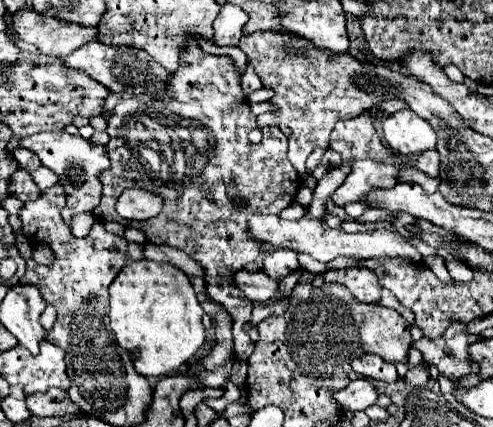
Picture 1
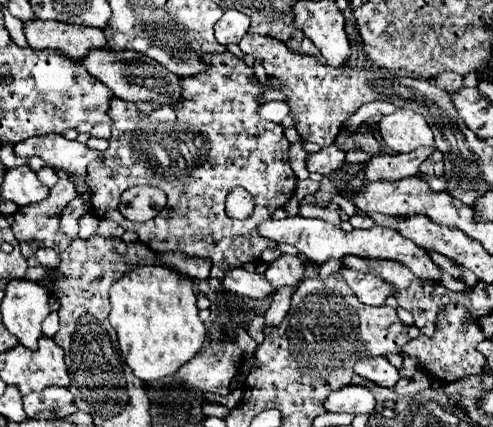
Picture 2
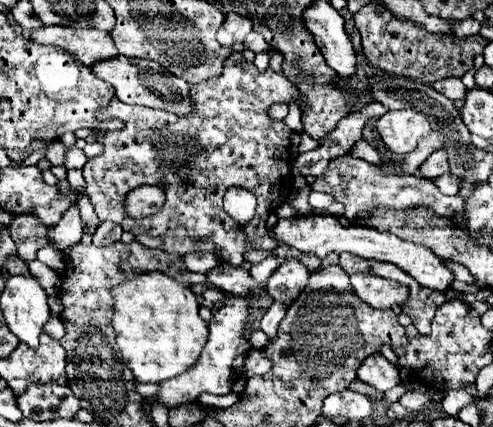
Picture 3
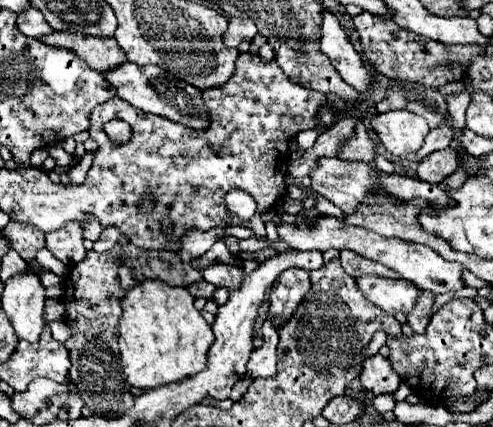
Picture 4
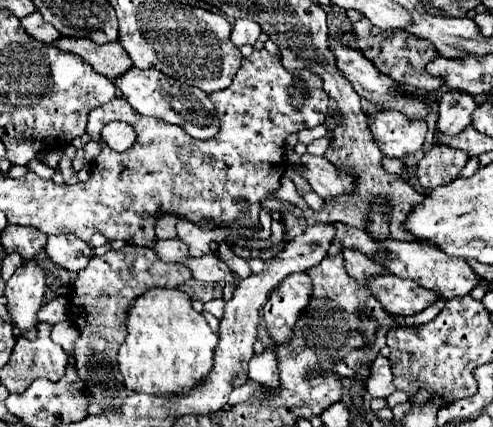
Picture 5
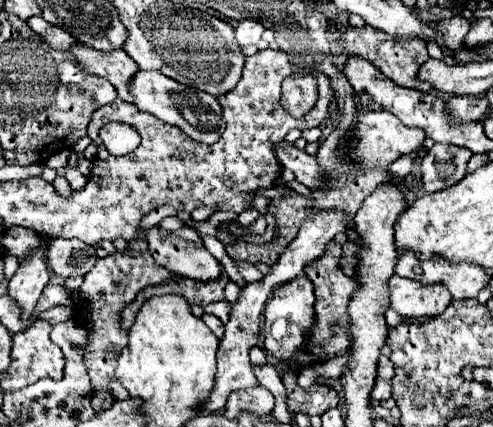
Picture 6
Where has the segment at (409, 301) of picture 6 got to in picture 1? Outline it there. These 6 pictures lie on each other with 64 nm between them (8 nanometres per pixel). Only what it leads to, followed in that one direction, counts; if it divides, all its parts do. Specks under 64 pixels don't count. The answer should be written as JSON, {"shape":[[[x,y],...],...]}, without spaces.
{"shape":[[[344,268],[344,270],[328,270],[326,282],[338,282],[346,286],[360,302],[378,304],[380,302],[380,282],[376,272],[368,268]]]}

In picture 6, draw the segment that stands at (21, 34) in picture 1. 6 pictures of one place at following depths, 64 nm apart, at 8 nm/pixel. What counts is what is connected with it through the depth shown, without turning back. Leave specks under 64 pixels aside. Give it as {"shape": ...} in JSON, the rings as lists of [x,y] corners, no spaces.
{"shape":[[[84,44],[74,46],[72,54],[78,58],[80,68],[90,72],[92,76],[106,78],[118,92],[118,98],[124,102],[134,102],[128,84],[132,82],[132,76],[140,70],[136,62],[124,52],[124,50],[114,50],[110,54],[106,52],[96,52],[94,48],[88,48]]]}

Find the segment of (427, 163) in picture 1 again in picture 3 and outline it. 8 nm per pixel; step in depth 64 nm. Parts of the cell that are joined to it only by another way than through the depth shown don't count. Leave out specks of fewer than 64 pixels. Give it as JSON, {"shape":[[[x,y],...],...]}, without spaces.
{"shape":[[[436,150],[432,156],[428,156],[428,160],[420,166],[420,176],[434,180],[442,174],[448,172],[448,156],[444,150]]]}

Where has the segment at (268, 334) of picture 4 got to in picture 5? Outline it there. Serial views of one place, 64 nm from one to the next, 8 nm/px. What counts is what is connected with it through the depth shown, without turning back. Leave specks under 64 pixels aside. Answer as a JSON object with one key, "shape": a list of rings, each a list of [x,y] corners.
{"shape":[[[264,350],[262,354],[250,360],[250,378],[266,388],[278,388],[278,366],[276,354],[272,350]]]}

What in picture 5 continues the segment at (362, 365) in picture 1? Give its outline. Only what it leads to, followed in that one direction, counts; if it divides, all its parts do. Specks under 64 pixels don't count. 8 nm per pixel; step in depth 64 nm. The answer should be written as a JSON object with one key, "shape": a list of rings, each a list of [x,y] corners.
{"shape":[[[376,356],[376,360],[370,366],[372,376],[366,380],[366,390],[372,398],[388,398],[396,388],[392,384],[392,366],[390,360],[384,356]]]}

